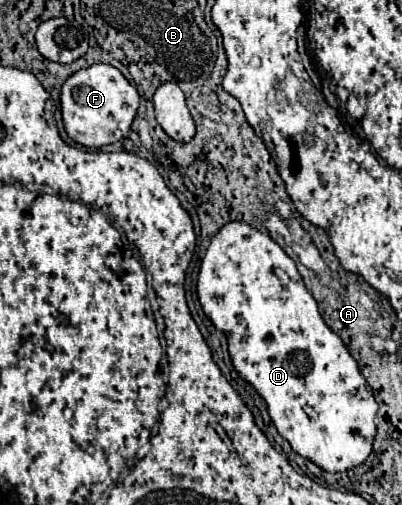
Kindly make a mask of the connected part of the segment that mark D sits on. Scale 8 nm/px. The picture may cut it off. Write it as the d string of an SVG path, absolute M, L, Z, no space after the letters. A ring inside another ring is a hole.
M228 222L212 238L206 256L202 258L196 290L204 314L228 336L228 352L234 368L266 400L268 414L278 428L278 434L290 442L292 450L326 472L344 472L364 464L376 436L374 418L378 404L342 338L322 320L318 304L304 286L292 258L268 234L246 222ZM276 268L290 276L288 284L278 280L274 274Z

